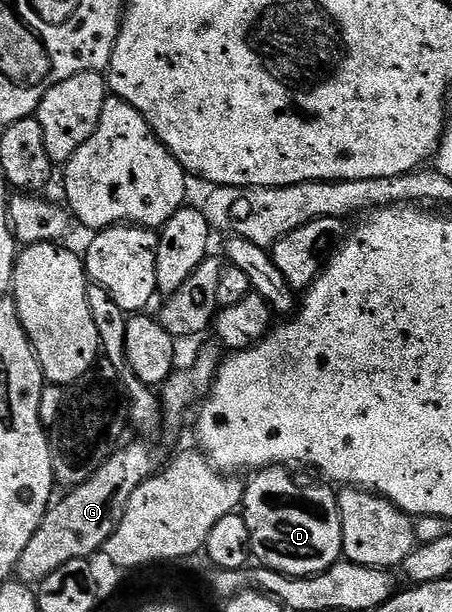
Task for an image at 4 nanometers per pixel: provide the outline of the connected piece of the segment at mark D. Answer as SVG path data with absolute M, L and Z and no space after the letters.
M286 467L260 469L244 485L240 514L251 536L255 562L289 577L311 577L323 573L342 557L342 524L335 490L325 484L297 485Z

